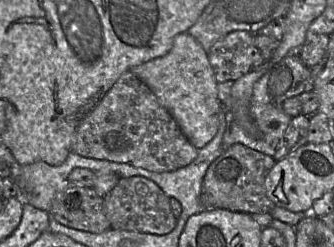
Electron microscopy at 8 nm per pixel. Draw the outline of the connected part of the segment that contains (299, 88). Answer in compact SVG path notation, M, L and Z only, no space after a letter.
M290 54L278 62L271 62L269 70L254 83L250 103L251 115L263 132L263 138L254 139L249 137L236 123L230 111L225 110L226 129L222 137L223 151L235 143L240 143L248 148L273 157L276 147L292 118L283 111L283 102L290 97L299 96L311 89L311 70L302 63L298 54Z

